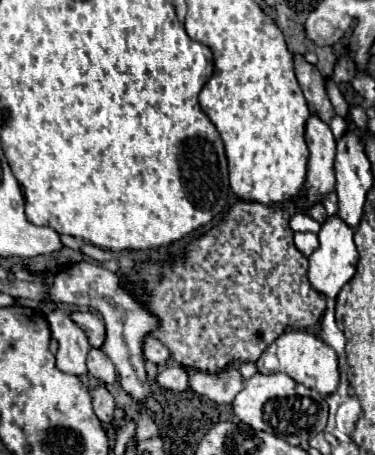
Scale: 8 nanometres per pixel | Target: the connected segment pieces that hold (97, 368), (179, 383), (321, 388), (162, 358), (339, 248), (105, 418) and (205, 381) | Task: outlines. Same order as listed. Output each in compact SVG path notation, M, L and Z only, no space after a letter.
M92 348L88 352L88 372L102 384L114 384L116 382L114 364L100 348Z
M166 366L160 374L158 374L158 384L162 388L172 388L176 392L184 392L188 388L188 374L182 366Z
M286 330L284 334L280 334L260 356L260 360L256 362L258 372L262 374L272 374L272 372L284 372L288 376L292 376L296 382L318 390L320 394L332 394L338 388L340 382L340 374L338 374L338 360L336 360L336 352L324 344L318 336L306 332L306 330Z
M152 334L146 336L146 340L144 340L144 356L146 356L146 360L150 360L158 366L166 366L170 360L168 348L158 338L154 338Z
M332 216L328 218L320 232L318 232L318 240L320 240L320 246L316 248L316 252L312 252L308 256L310 260L310 268L308 268L308 280L310 280L310 286L320 292L322 296L326 296L328 300L334 300L340 292L340 288L352 280L354 272L356 272L356 260L358 260L358 252L356 252L356 246L354 246L354 230L348 228L338 216Z
M104 386L92 390L92 398L94 398L94 412L96 412L98 420L110 432L112 422L114 422L114 398L110 396L110 392Z
M228 366L218 374L196 372L190 376L190 388L218 404L230 404L244 388L244 378L236 366Z

